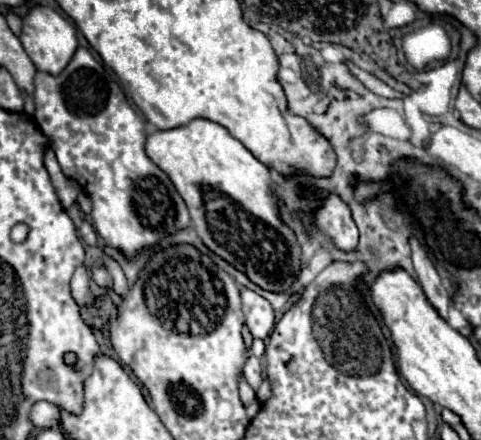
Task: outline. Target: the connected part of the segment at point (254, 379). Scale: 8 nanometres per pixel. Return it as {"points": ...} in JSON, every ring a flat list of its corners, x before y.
{"points":[[249,356,249,360,245,362,243,374,245,374,245,380,249,382,249,386,253,390,257,390,259,384,261,384,261,380,263,380,263,376,261,376,261,360,255,358,255,356]]}

